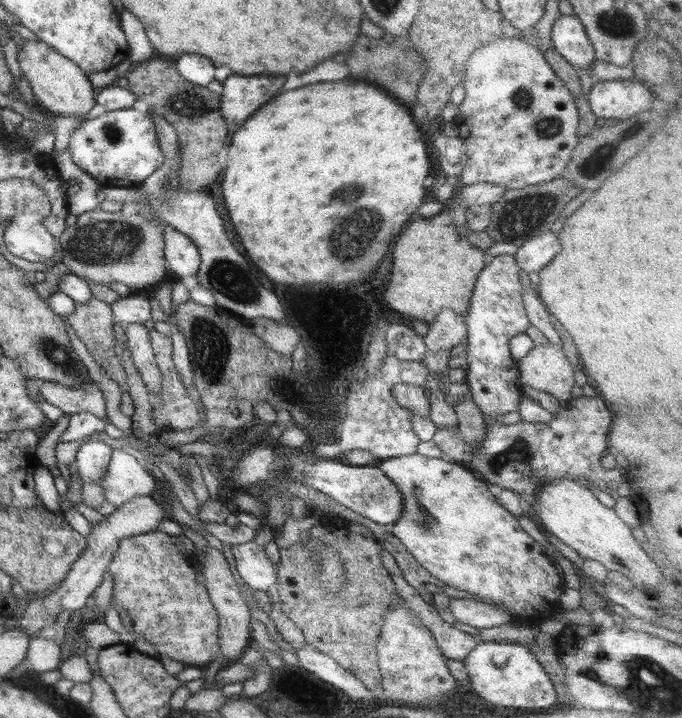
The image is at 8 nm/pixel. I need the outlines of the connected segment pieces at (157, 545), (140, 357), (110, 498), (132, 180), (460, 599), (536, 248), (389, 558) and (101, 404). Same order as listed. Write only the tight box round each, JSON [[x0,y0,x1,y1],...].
[[107,531,220,667],[125,324,162,396],[101,449,156,509],[68,108,165,188],[448,593,513,629],[514,230,560,274],[380,546,477,662],[40,382,106,418]]

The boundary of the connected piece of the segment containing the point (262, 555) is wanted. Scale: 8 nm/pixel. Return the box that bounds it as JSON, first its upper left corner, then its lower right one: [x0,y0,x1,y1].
[231,526,278,592]

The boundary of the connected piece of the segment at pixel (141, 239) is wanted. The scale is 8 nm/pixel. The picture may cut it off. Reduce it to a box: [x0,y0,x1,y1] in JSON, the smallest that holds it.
[58,209,169,291]

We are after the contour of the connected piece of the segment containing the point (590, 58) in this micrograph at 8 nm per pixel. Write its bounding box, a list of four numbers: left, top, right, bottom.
[551,15,596,69]

